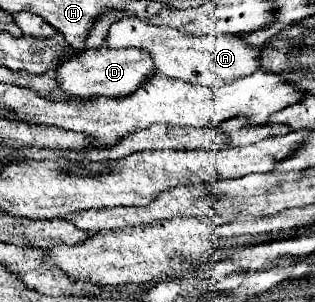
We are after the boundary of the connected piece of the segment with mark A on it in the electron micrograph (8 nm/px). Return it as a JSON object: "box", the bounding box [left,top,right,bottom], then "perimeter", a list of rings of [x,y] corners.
{"box":[106,17,266,87],"perimeter":[[[122,17],[120,21],[110,25],[106,45],[116,47],[116,49],[142,49],[152,55],[152,61],[156,69],[162,69],[162,75],[182,79],[194,85],[204,85],[204,87],[216,87],[216,85],[226,85],[236,81],[238,77],[250,75],[256,69],[260,69],[260,57],[266,49],[266,45],[246,45],[240,39],[242,33],[220,33],[220,35],[186,35],[180,33],[178,29],[172,27],[158,27],[158,25],[148,25],[136,17]]]}

